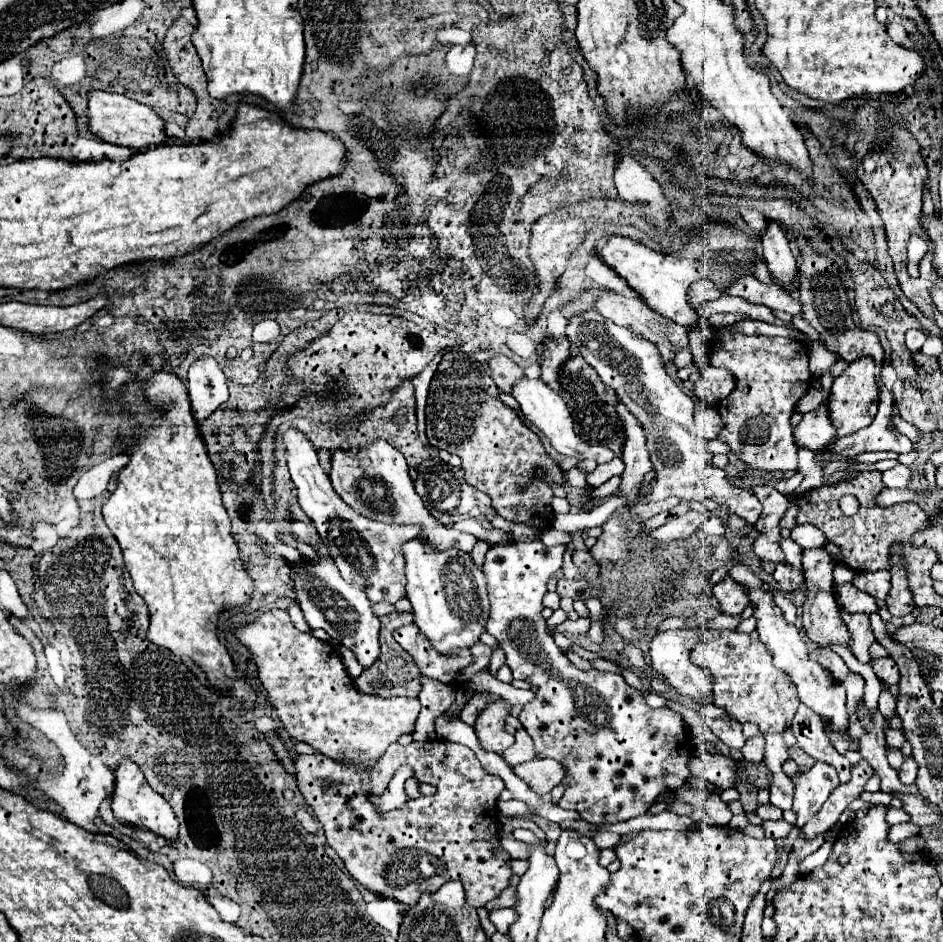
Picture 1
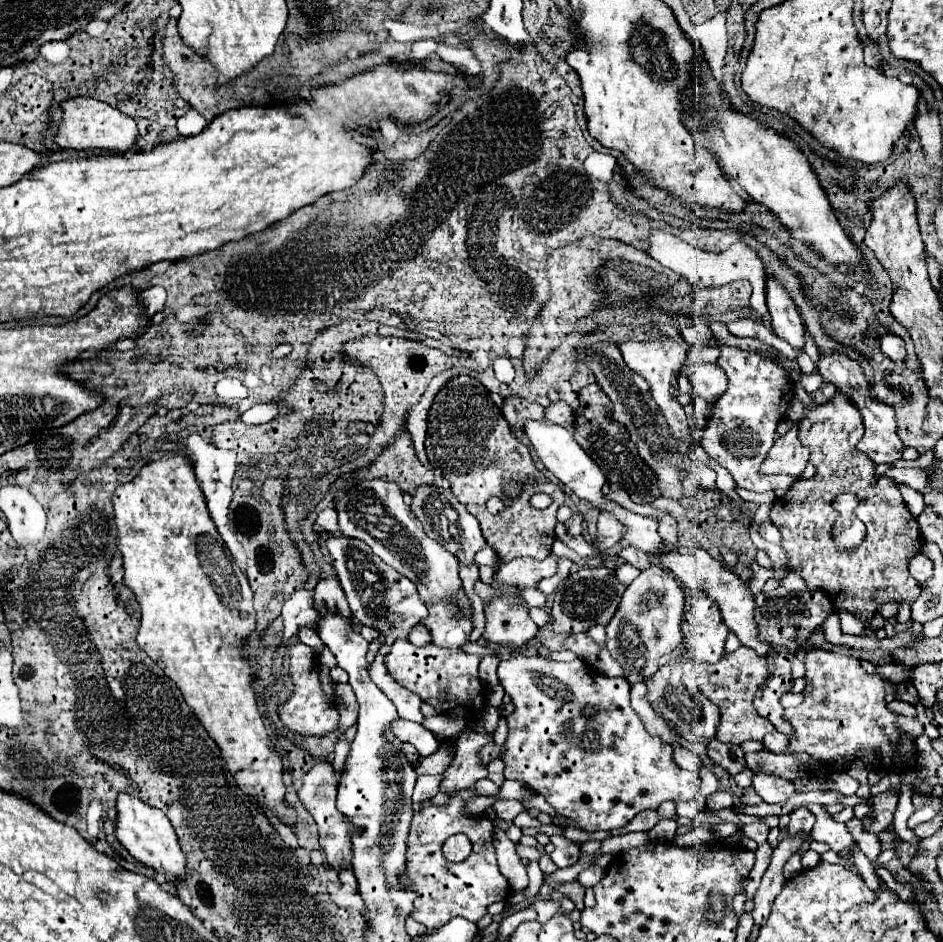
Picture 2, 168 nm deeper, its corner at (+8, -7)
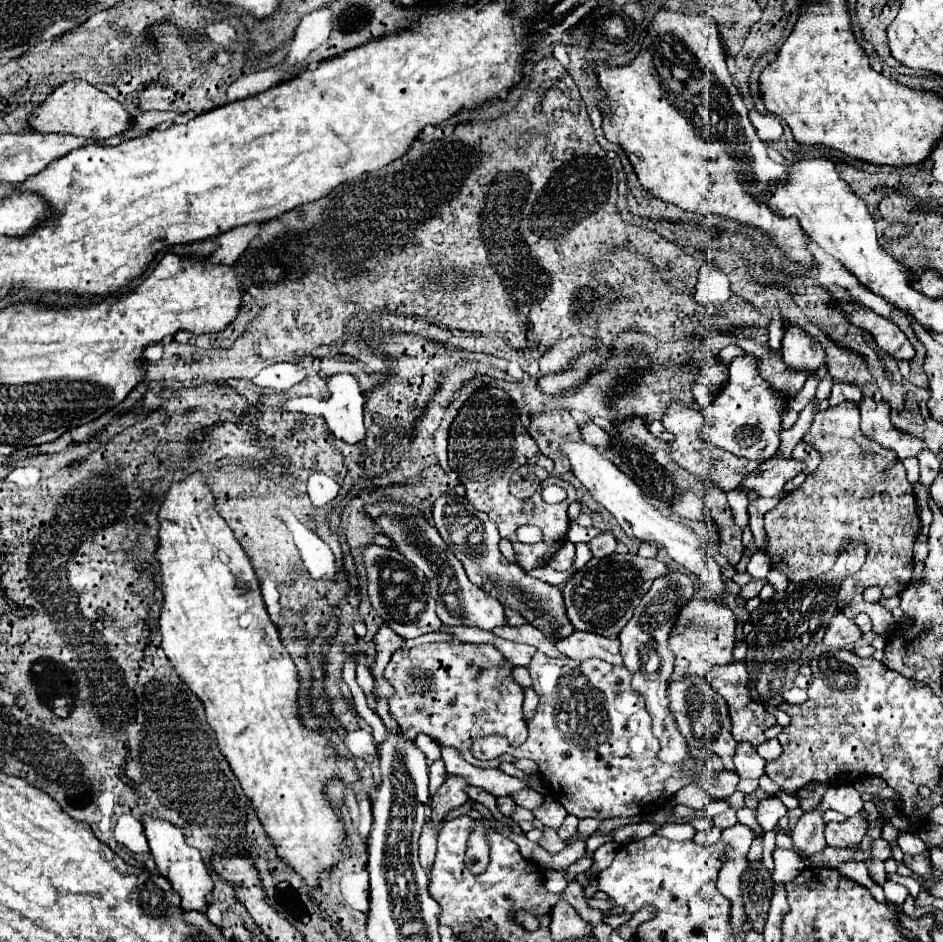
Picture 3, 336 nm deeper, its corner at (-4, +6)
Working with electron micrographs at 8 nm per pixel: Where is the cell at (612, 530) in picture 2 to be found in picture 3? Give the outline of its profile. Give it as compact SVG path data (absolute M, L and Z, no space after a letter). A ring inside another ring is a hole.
M605 530L601 532L599 536L595 536L591 542L591 552L595 558L603 558L603 556L609 556L615 552L615 546L617 546L617 540L615 540L615 534L611 530Z

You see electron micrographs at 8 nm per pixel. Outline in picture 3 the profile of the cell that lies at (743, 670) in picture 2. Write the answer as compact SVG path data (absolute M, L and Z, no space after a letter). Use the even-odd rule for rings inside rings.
M729 662L725 666L715 666L711 670L711 674L707 676L709 682L713 684L715 692L721 694L727 704L729 704L729 716L731 716L731 734L737 742L753 742L753 746L765 742L765 730L769 726L775 726L777 720L773 714L767 714L765 706L761 702L755 702L751 696L749 696L749 688L747 688L747 666L745 662Z

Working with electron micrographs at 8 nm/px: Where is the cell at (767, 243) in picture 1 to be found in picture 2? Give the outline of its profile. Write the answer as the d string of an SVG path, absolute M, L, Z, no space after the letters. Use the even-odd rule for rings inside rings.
M767 279L767 307L771 315L771 327L773 333L781 339L785 339L795 351L803 351L805 347L805 327L803 321L787 295L787 291L775 283L773 279Z

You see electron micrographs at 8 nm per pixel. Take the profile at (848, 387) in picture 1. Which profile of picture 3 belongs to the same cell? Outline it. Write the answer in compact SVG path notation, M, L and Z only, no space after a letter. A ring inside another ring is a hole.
M841 402L837 406L829 406L817 412L811 430L803 436L803 442L807 442L809 446L821 452L821 464L817 466L815 472L807 474L805 482L797 490L781 498L775 510L765 514L765 532L767 532L765 552L769 554L771 568L781 570L789 580L795 582L807 580L805 576L819 576L821 572L829 572L829 566L837 558L841 540L845 536L855 536L857 540L863 540L863 544L867 546L867 560L855 576L843 580L839 588L837 604L847 618L855 618L859 612L867 614L873 622L875 634L893 632L895 630L893 614L881 604L863 602L861 590L865 586L879 586L883 590L883 596L897 596L911 584L913 544L921 532L921 520L919 520L919 506L913 494L913 486L905 476L905 466L897 458L897 454L893 454L893 450L879 446L861 432L859 410L853 402Z

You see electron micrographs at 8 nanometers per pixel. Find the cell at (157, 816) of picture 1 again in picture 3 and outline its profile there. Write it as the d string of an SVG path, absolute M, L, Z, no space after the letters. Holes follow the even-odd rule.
M143 816L143 828L145 828L147 842L149 842L149 852L153 854L155 864L157 864L157 872L163 874L171 882L171 886L179 892L183 908L205 912L207 910L207 898L205 896L207 896L207 892L211 892L213 880L209 876L209 870L205 866L201 852L187 846L185 838L181 834L181 828L163 820L163 818Z

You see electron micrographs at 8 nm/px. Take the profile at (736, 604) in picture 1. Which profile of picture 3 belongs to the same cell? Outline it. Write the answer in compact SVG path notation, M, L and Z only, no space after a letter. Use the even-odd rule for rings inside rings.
M693 598L679 614L677 626L673 628L673 638L669 640L669 648L675 654L675 670L673 678L683 676L707 676L709 670L717 664L729 664L733 660L733 646L735 646L735 614L717 600L711 598Z

